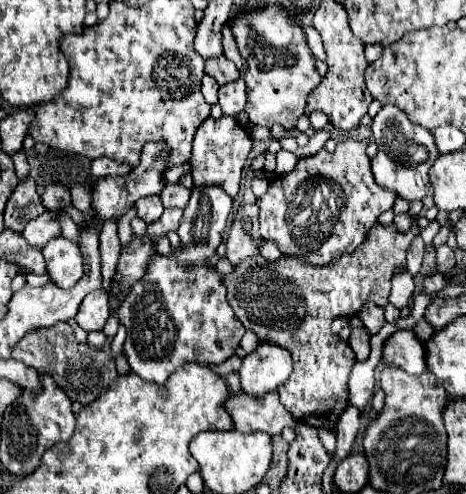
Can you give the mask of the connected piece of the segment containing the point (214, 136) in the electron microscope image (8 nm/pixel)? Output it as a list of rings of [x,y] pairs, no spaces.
[[[208,117],[196,131],[196,137],[192,143],[192,157],[188,161],[192,167],[190,173],[194,179],[194,187],[216,185],[216,187],[222,187],[234,199],[238,195],[242,169],[250,151],[252,151],[252,139],[236,119],[222,117],[216,121]]]

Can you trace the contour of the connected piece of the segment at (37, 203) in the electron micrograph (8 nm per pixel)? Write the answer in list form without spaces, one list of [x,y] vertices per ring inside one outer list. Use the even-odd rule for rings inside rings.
[[[26,179],[18,183],[18,189],[14,189],[14,193],[10,195],[10,201],[6,203],[4,209],[4,221],[6,227],[22,233],[24,225],[42,213],[44,213],[44,205],[36,193],[34,179]]]

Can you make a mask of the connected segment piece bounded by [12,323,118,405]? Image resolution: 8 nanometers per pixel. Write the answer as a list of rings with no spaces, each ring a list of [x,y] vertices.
[[[56,323],[54,327],[28,333],[18,343],[18,349],[14,349],[12,357],[22,361],[28,367],[48,373],[58,383],[58,387],[64,389],[64,393],[72,397],[72,401],[78,401],[82,405],[92,403],[118,377],[116,365],[114,365],[110,353],[104,349],[90,347],[88,343],[78,343],[74,339],[70,323]]]

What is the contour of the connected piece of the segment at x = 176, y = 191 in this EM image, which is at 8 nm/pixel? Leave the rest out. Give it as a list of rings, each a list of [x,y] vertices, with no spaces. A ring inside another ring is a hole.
[[[180,183],[166,185],[166,187],[162,189],[160,197],[162,197],[162,203],[164,203],[166,209],[174,209],[174,207],[184,209],[186,203],[188,203],[188,199],[190,199],[190,189],[186,189],[186,187],[180,185]]]

